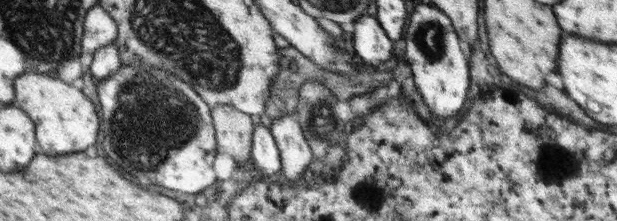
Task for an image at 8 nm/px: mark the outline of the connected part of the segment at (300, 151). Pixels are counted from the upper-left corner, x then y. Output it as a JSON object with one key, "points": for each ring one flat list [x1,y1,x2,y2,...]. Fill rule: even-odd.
{"points":[[296,114,274,118,269,131,279,151,280,170,284,177,291,182,298,181,304,167,310,163,312,153,302,137]]}

